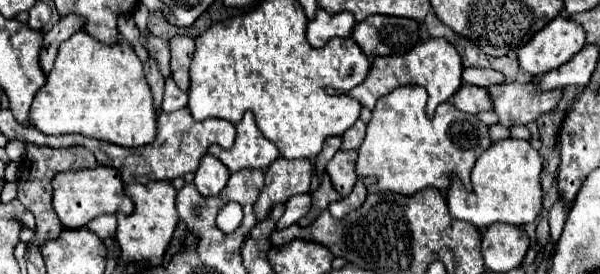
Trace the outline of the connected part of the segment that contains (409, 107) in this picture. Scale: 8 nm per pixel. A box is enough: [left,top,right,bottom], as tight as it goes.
[356,87,492,195]

